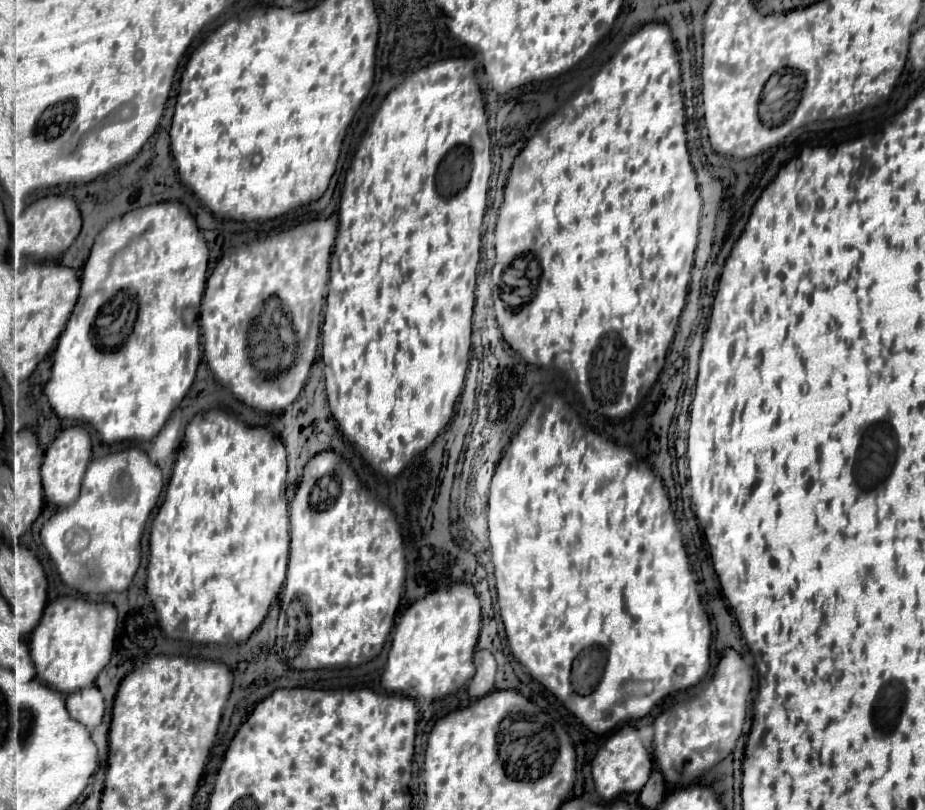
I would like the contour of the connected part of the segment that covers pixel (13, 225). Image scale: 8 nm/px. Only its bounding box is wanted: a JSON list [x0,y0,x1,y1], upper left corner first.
[9,196,83,260]

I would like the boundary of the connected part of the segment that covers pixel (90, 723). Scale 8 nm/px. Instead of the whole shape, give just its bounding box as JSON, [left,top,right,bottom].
[65,684,103,728]

